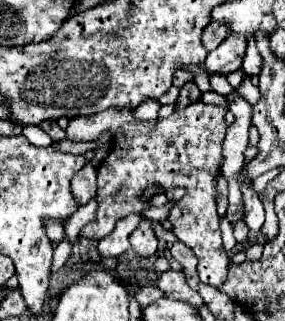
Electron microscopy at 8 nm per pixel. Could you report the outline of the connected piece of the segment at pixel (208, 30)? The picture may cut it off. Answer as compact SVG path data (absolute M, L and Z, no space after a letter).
M219 21L209 23L205 27L205 31L203 31L203 45L205 45L205 49L213 51L229 33L231 33L231 29L225 23L219 23Z

